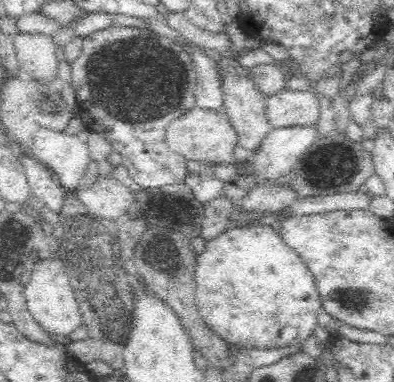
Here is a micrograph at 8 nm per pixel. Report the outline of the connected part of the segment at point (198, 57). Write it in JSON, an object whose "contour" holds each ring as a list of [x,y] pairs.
{"contour":[[[187,49],[194,61],[197,83],[194,89],[196,106],[204,110],[219,110],[223,103],[223,94],[219,89],[219,80],[215,75],[215,62],[203,53]]]}

